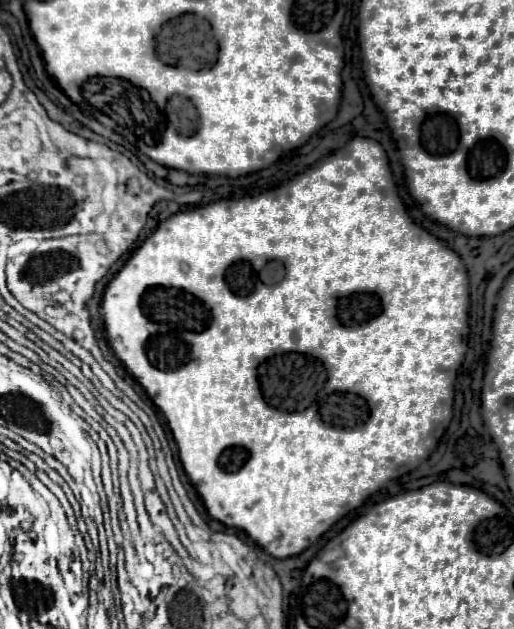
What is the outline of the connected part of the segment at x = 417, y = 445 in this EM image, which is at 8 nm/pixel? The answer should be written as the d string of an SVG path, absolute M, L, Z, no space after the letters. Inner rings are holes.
M354 137L341 150L306 169L294 183L288 183L284 195L220 199L162 221L106 287L102 317L116 357L166 415L184 471L202 495L210 517L244 529L272 557L286 559L316 543L340 517L358 509L386 481L397 478L404 467L406 474L430 457L452 419L454 381L468 350L468 307L468 273L460 257L410 219L396 193L384 147L374 139Z

